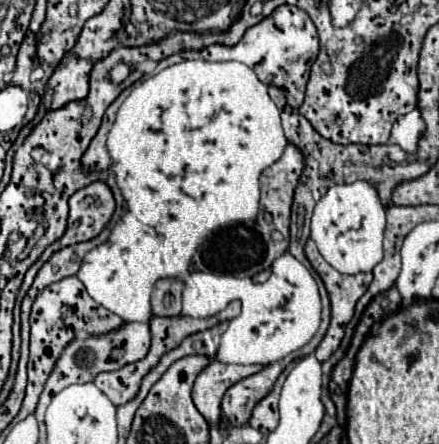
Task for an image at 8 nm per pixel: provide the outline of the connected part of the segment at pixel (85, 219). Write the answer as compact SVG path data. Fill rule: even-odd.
M102 180L92 182L92 184L84 186L84 188L80 188L76 194L72 194L72 198L70 198L70 218L68 218L68 230L66 230L66 234L64 234L58 242L54 242L52 246L48 246L48 248L44 250L44 254L40 256L40 260L26 272L24 278L36 278L38 270L44 266L44 262L48 262L48 258L50 258L54 252L58 252L58 250L62 250L62 248L66 248L66 246L72 246L72 244L86 242L86 240L96 238L96 236L104 230L104 226L110 222L114 210L116 210L116 200L114 200L114 196L112 196L110 186L108 186L106 182L102 182Z

